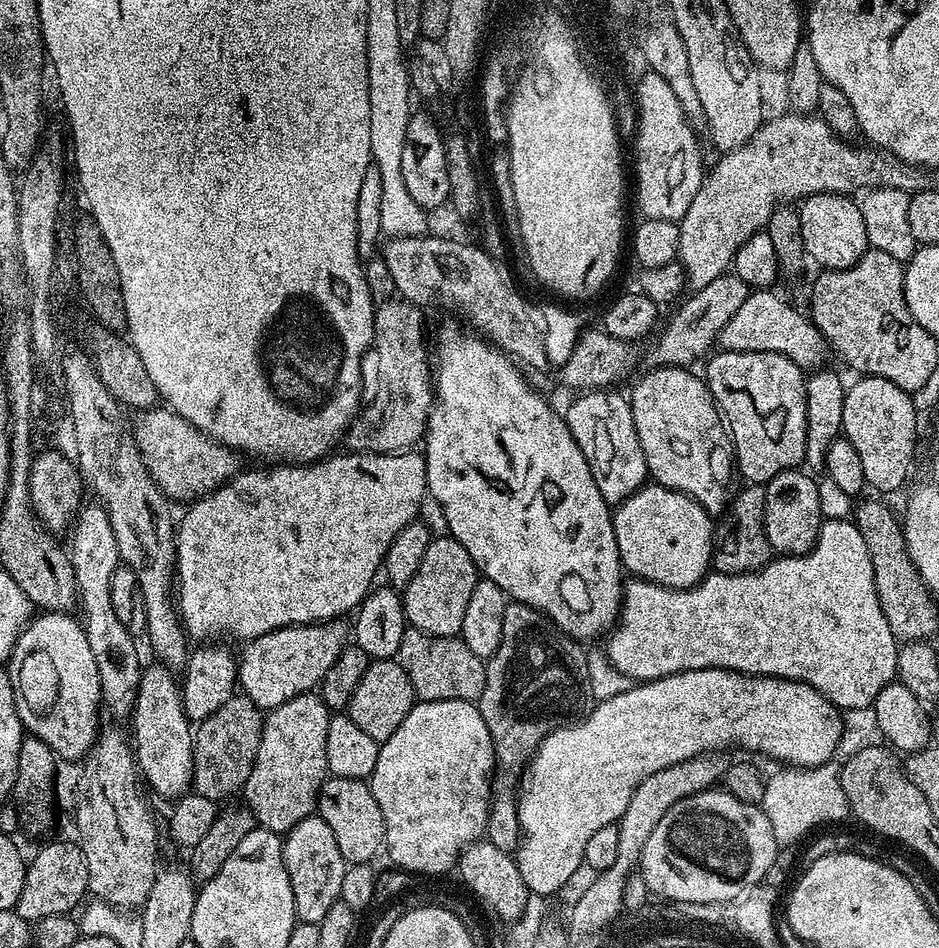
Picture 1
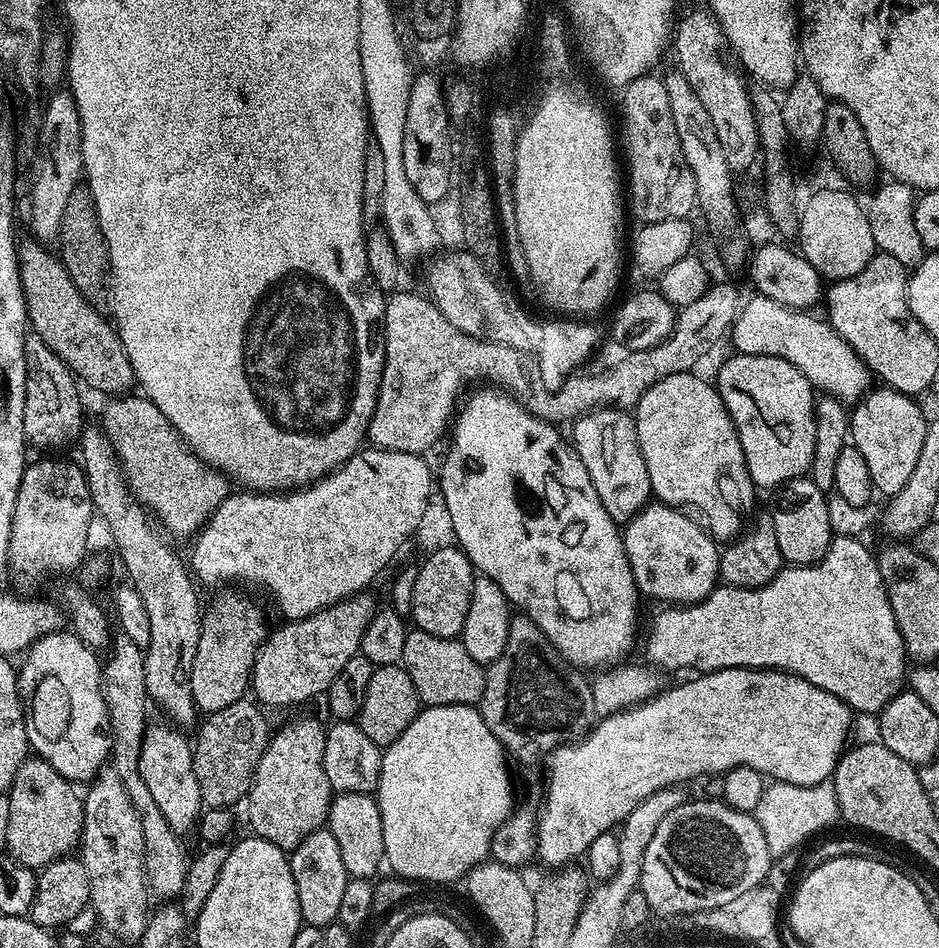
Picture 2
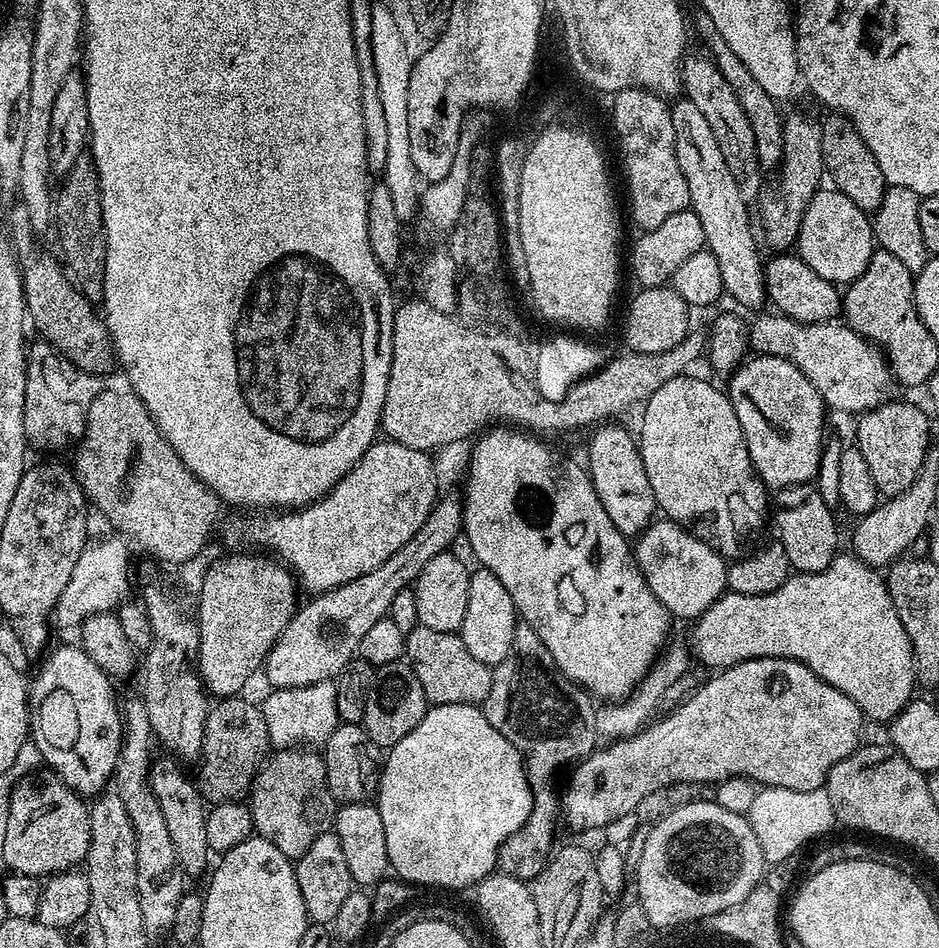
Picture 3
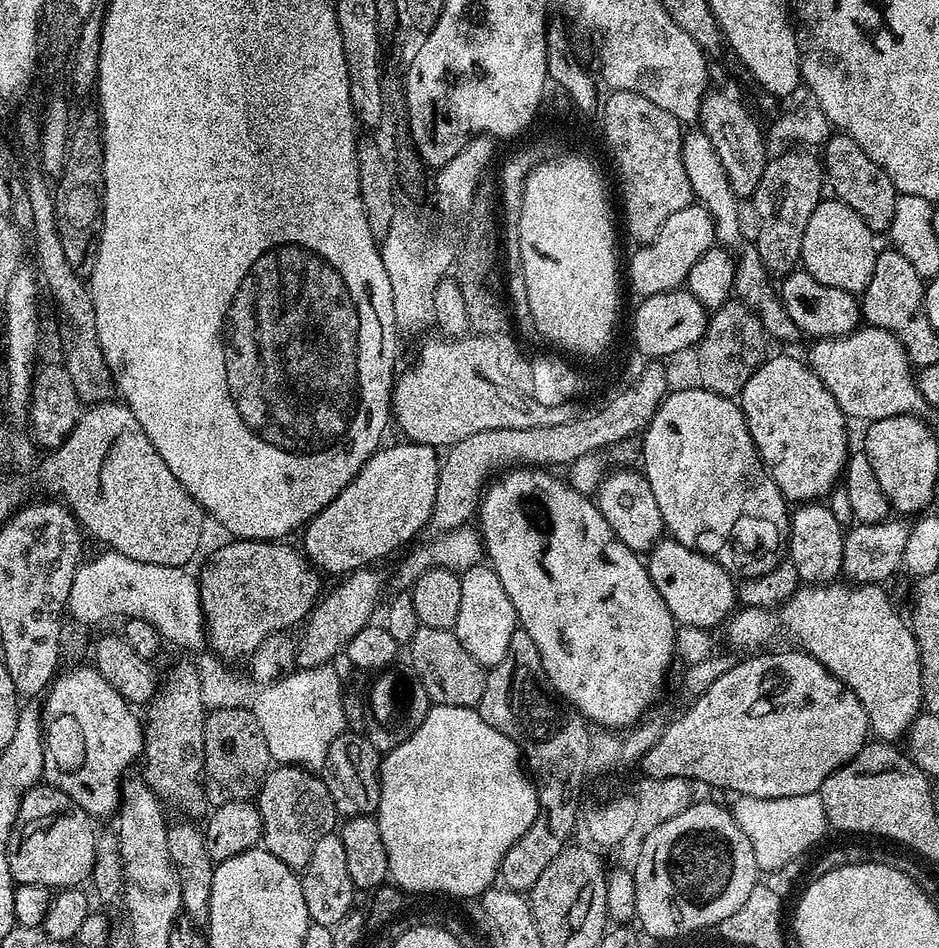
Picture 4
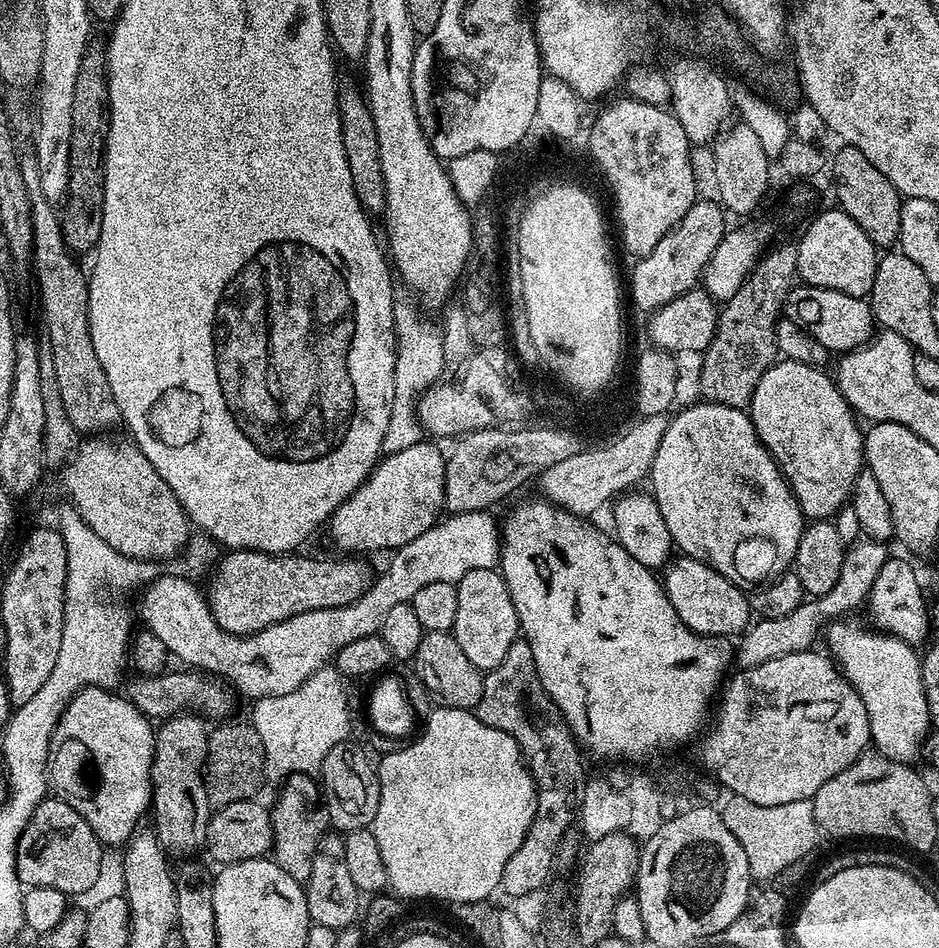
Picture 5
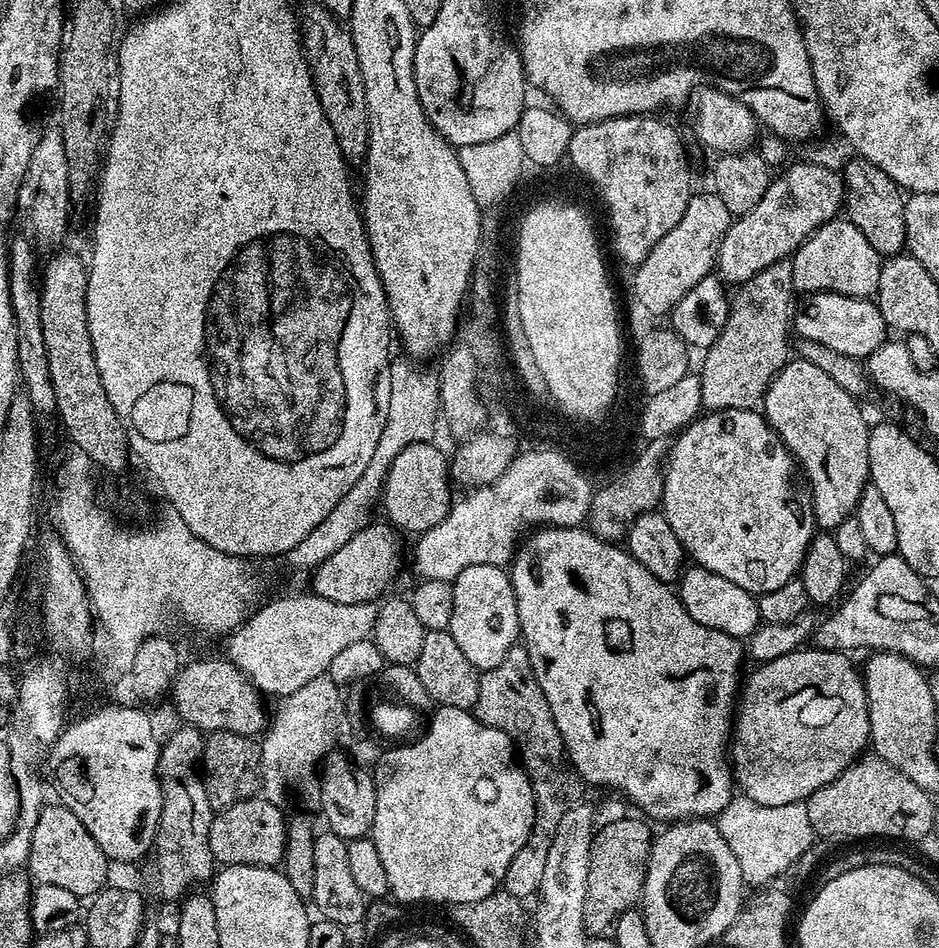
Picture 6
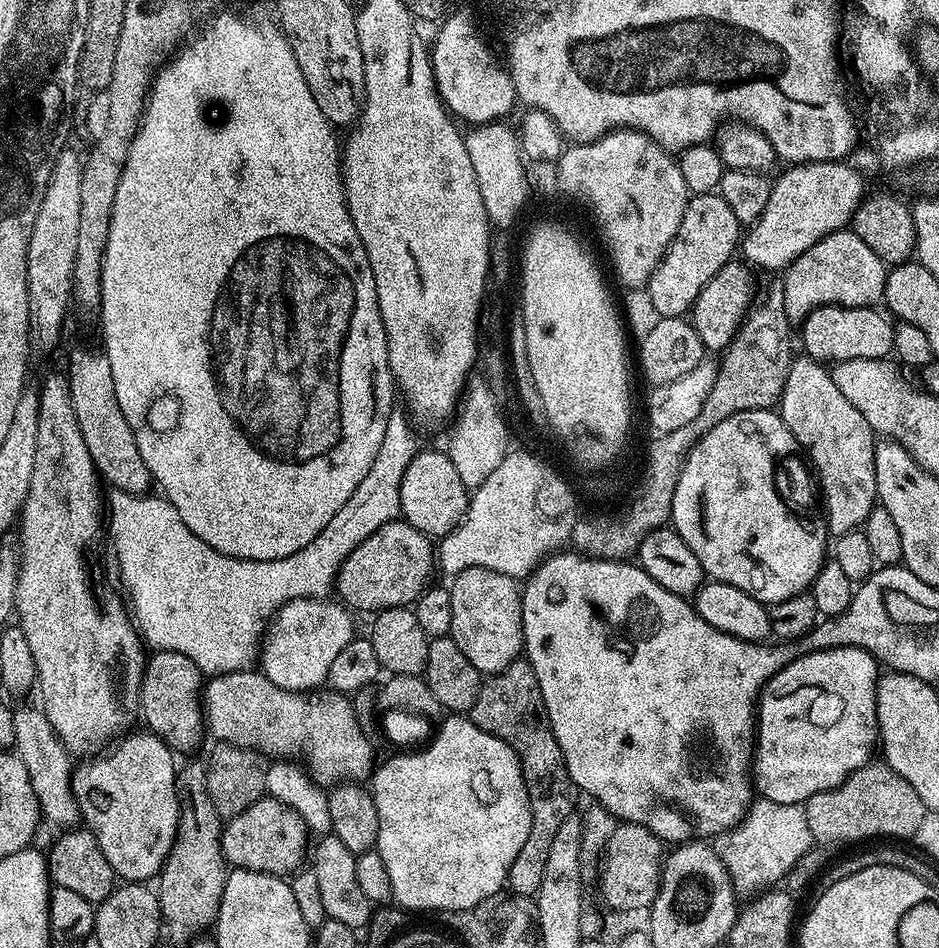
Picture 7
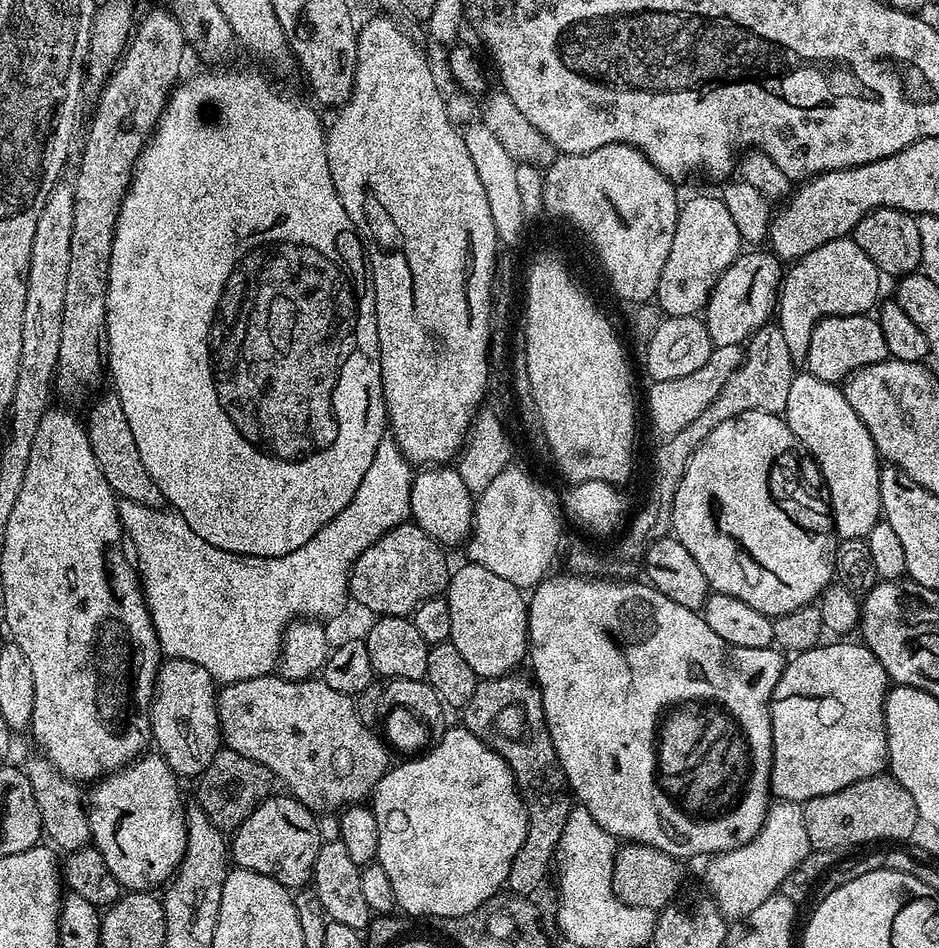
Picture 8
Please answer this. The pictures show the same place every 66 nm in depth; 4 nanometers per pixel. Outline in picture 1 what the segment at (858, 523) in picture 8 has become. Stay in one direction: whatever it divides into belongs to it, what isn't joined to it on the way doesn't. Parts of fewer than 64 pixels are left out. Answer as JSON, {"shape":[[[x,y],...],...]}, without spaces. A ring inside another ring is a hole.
{"shape":[[[720,350],[707,361],[707,364],[706,383],[730,433],[735,471],[739,475],[741,472],[748,484],[763,486],[774,479],[779,472],[785,472],[787,468],[796,468],[803,461],[806,450],[805,369],[799,368],[797,364],[790,362],[790,358],[782,354],[769,352]]]}

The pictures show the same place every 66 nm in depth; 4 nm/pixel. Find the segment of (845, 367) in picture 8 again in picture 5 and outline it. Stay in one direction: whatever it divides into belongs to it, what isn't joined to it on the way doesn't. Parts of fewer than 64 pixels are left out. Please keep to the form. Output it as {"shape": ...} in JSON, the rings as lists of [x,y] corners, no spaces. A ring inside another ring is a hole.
{"shape":[[[800,282],[788,295],[786,308],[789,313],[796,312],[792,314],[804,327],[805,332],[810,333],[818,342],[822,342],[822,346],[826,346],[832,354],[843,354],[861,348],[874,335],[872,305],[867,299],[859,296]]]}

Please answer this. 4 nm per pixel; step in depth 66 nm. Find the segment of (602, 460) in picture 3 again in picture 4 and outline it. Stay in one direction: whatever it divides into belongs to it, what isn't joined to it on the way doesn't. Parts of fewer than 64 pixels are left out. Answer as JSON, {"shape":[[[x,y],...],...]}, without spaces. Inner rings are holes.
{"shape":[[[643,471],[616,472],[605,475],[599,488],[594,493],[594,499],[602,518],[610,522],[610,530],[632,552],[647,554],[652,551],[658,541],[665,535],[666,529],[662,522],[662,510],[658,510],[658,502],[654,499],[654,490],[650,490],[650,482]]]}

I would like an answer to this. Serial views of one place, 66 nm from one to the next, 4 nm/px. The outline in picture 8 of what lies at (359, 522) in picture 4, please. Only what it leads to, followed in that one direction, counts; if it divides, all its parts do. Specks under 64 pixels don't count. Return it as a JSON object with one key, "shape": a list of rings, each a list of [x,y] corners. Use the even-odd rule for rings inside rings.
{"shape":[[[428,466],[417,471],[410,490],[411,519],[441,546],[463,545],[472,531],[474,495],[452,466]]]}

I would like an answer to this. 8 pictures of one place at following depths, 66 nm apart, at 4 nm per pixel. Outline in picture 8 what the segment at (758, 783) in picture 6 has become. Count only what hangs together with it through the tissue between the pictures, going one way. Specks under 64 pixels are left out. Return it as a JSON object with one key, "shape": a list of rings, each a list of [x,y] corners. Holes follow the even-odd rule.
{"shape":[[[848,642],[821,643],[805,652],[795,653],[785,663],[782,678],[778,678],[778,686],[774,686],[770,706],[770,722],[772,723],[772,791],[773,797],[780,800],[803,802],[813,800],[822,794],[834,794],[834,790],[842,790],[854,782],[862,782],[862,778],[879,776],[885,771],[888,762],[888,735],[884,729],[884,699],[888,696],[890,681],[882,662],[874,658],[874,654],[862,642],[844,644]]]}

